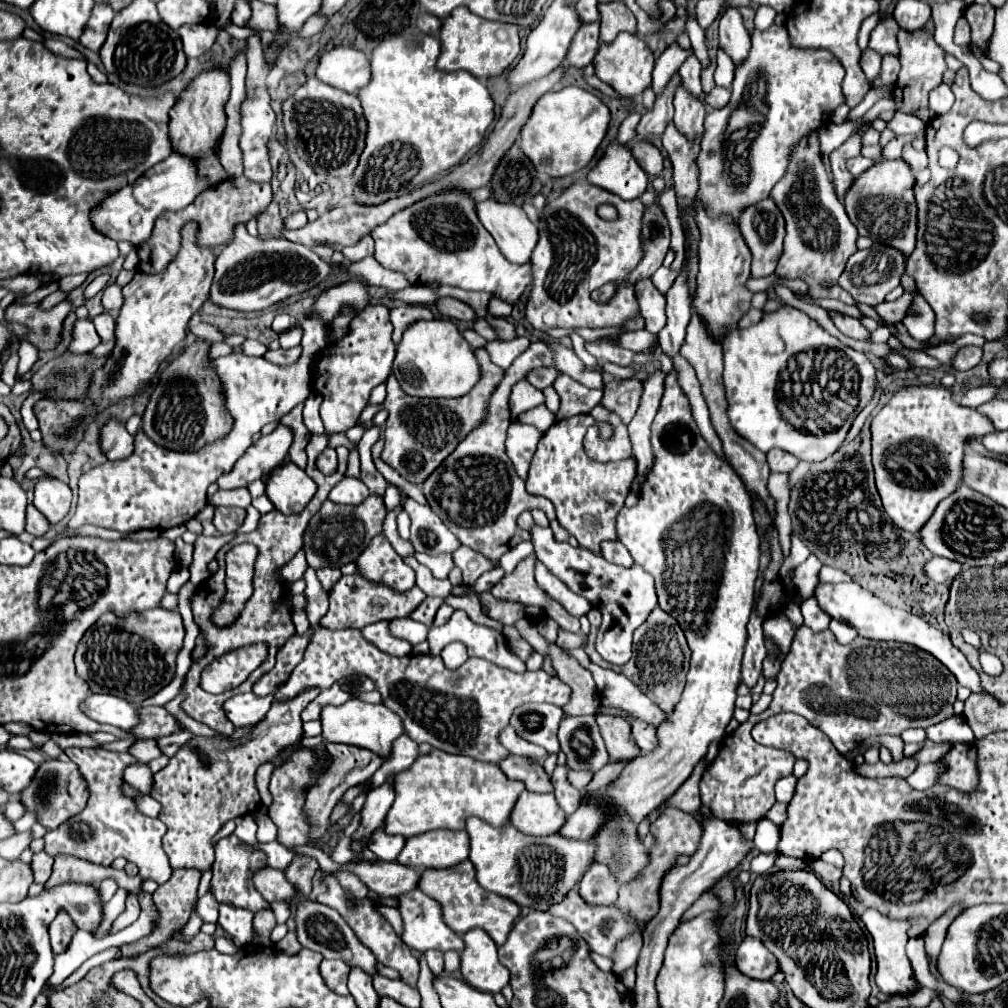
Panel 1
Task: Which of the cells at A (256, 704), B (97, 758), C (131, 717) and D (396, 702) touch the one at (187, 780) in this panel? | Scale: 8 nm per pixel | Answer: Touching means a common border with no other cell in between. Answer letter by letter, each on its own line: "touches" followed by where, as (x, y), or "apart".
A: touches (265, 715)
B: touches (161, 843)
C: apart
D: touches (297, 695)

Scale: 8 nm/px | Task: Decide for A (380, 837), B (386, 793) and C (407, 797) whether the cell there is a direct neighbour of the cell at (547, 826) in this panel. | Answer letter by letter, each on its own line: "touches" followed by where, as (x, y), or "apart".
A: apart
B: apart
C: touches (514, 806)

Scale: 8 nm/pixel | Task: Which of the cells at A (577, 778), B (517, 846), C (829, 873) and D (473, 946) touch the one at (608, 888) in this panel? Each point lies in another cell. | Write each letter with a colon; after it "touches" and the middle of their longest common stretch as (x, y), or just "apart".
A: apart
B: touches (585, 873)
C: apart
D: apart

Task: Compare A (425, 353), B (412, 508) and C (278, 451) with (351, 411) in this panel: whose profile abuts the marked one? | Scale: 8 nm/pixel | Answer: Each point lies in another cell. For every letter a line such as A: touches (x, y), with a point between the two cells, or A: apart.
A: touches (393, 359)
B: apart
C: apart

